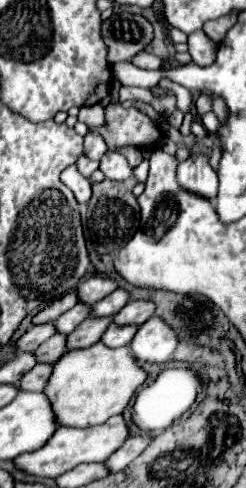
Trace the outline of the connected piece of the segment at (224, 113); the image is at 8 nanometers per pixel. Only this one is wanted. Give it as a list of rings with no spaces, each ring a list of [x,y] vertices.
[[[212,97],[212,99],[214,99],[214,107],[212,107],[212,111],[216,113],[220,125],[224,127],[226,121],[228,121],[228,119],[224,119],[224,117],[228,117],[228,107],[226,107],[226,103],[224,103],[220,97]]]

